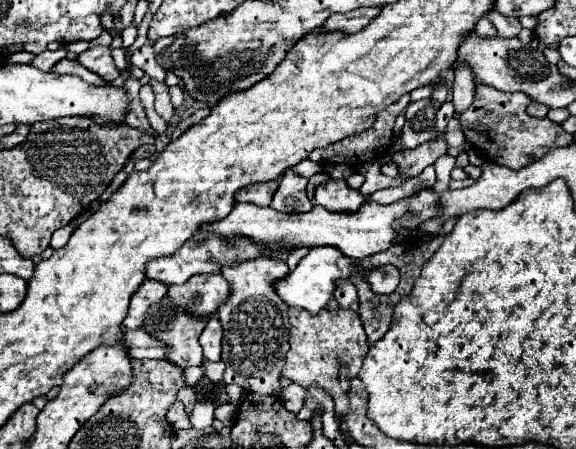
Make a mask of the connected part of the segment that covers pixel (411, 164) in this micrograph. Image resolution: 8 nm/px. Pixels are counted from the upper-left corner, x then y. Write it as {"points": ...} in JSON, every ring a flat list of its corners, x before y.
{"points":[[442,136,442,140,432,140,430,144,420,144,414,150,398,152,392,159,398,164,400,176,416,178,426,166,434,164,444,154,446,154,446,138]]}

